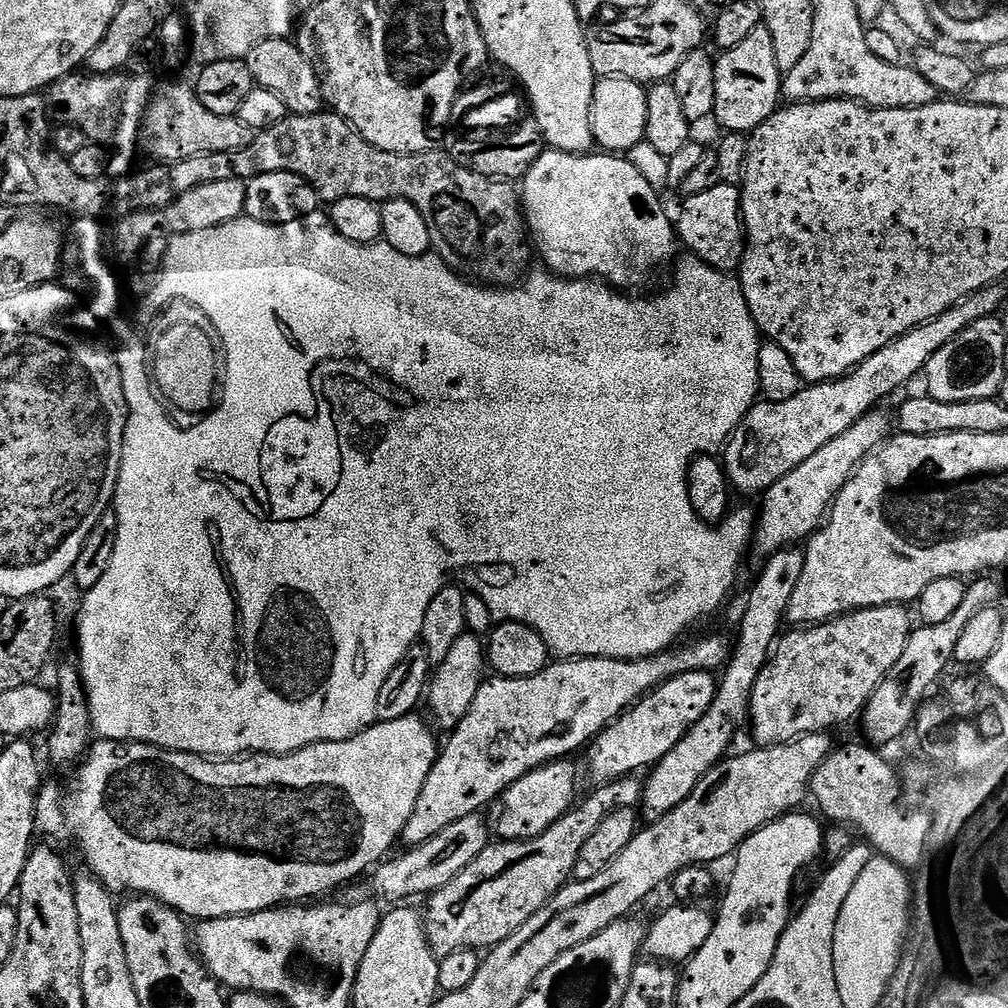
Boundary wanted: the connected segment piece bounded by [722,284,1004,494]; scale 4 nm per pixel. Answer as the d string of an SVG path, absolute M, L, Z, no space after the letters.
M991 284L989 288L959 300L938 318L894 338L894 342L882 346L878 354L870 354L866 362L845 376L801 387L800 392L787 402L753 404L744 421L733 430L722 452L722 463L728 474L729 485L737 493L767 492L770 486L774 486L774 482L786 478L790 470L802 466L806 458L822 450L826 442L834 442L838 434L846 434L854 422L880 406L887 396L906 387L915 376L919 377L928 367L930 358L934 358L934 354L938 354L938 350L942 350L950 338L958 338L966 326L974 326L974 322L982 318L996 316L1004 300L1002 289L1000 284Z

